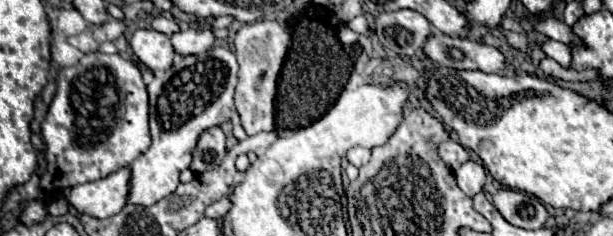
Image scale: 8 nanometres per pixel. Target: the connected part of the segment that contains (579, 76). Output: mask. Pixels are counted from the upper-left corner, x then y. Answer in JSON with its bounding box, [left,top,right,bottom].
[539,58,595,82]

